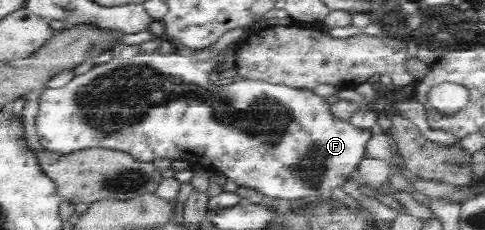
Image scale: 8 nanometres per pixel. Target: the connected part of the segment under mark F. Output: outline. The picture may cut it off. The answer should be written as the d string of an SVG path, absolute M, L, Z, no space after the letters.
M224 50L218 56L211 56L207 60L197 60L177 51L171 54L159 54L157 51L151 53L138 53L130 59L116 58L109 59L104 63L91 66L82 75L74 76L65 86L45 89L39 99L38 115L36 118L36 131L41 146L57 154L69 154L75 150L85 148L109 148L111 150L121 150L121 152L131 155L139 162L148 163L170 163L174 160L185 160L190 164L197 163L199 166L213 167L226 179L233 181L237 187L247 187L258 190L267 199L293 200L299 198L323 197L337 187L342 187L344 181L356 176L359 161L363 160L365 154L365 144L372 135L368 129L355 128L349 121L337 118L331 110L331 104L327 103L325 97L313 93L313 89L295 88L261 80L251 80L245 78L238 82L227 85L217 85L215 81L209 80L219 61L226 58Z

